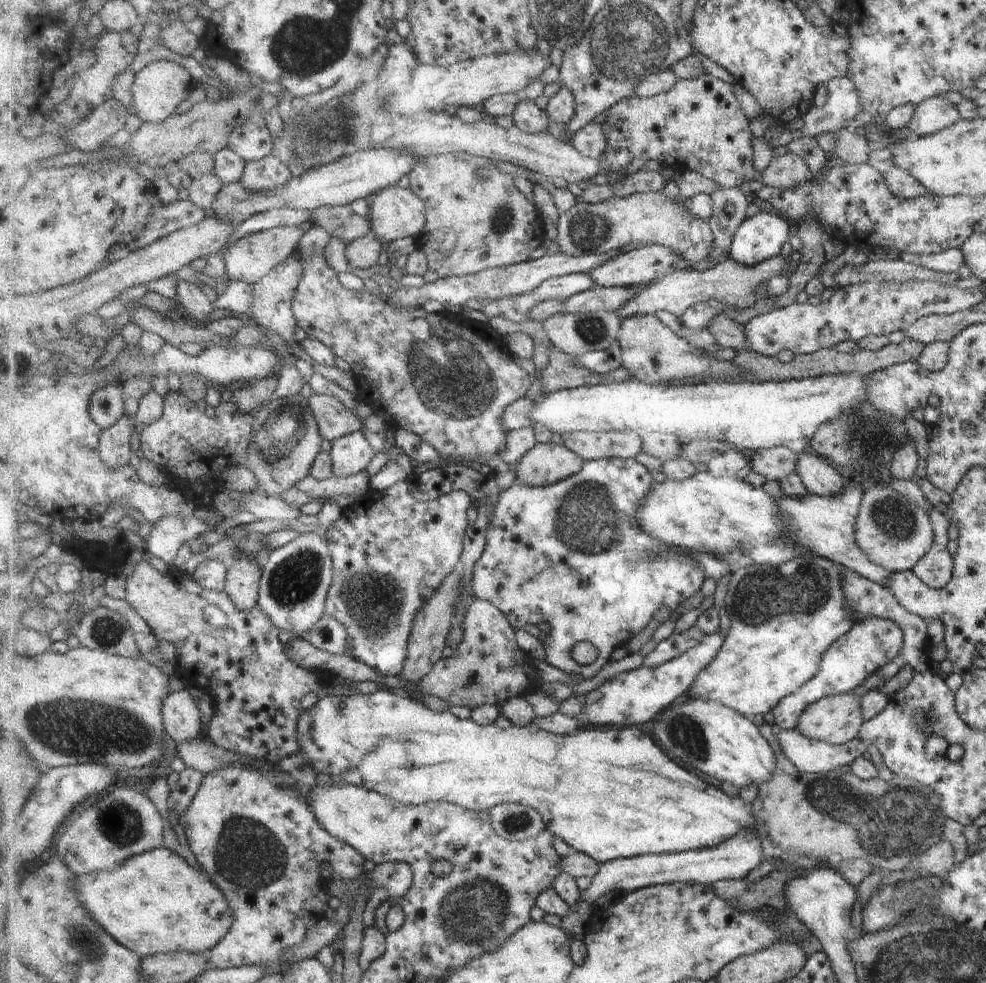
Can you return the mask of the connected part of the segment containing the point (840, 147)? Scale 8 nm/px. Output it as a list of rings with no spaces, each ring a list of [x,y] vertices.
[[[845,128],[833,132],[832,154],[835,154],[843,165],[858,165],[867,162],[870,150],[867,148],[867,141],[861,135]]]

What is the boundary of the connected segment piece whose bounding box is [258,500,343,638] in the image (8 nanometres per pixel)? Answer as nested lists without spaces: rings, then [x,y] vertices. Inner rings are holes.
[[[333,500],[323,501],[318,513],[319,528],[275,549],[262,570],[258,606],[277,628],[294,632],[297,638],[305,638],[307,632],[325,616],[326,600],[334,579],[332,553],[326,532],[341,518],[342,509]]]

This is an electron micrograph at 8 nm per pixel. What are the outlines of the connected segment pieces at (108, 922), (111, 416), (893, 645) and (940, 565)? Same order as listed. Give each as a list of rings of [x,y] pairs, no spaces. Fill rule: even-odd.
[[[165,847],[132,857],[125,864],[112,871],[85,873],[78,876],[76,889],[93,918],[107,932],[136,952],[141,959],[167,953],[197,953],[203,955],[212,951],[232,930],[236,912],[232,902],[211,878],[205,878],[202,871],[189,866],[179,854]]]
[[[123,383],[107,384],[90,396],[87,410],[97,426],[103,430],[112,427],[123,415],[127,414],[123,400]]]
[[[865,617],[862,621],[857,621],[851,630],[841,635],[824,652],[818,674],[809,679],[795,694],[784,698],[772,710],[775,724],[779,725],[783,731],[795,730],[800,716],[811,704],[816,700],[846,693],[861,686],[869,674],[875,673],[887,661],[892,661],[899,654],[901,645],[902,634],[891,621],[877,617]]]
[[[935,509],[928,510],[932,526],[933,538],[929,550],[910,568],[910,571],[923,583],[932,589],[943,588],[952,573],[952,557],[947,553],[948,518]]]

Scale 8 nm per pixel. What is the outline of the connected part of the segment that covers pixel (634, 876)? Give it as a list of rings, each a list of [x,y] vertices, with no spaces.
[[[744,829],[733,839],[719,846],[700,851],[682,853],[663,853],[643,855],[638,857],[620,858],[601,864],[599,872],[586,890],[583,890],[579,901],[595,904],[599,896],[615,888],[633,892],[639,889],[664,885],[667,883],[689,882],[713,885],[723,879],[745,879],[751,870],[755,870],[765,860],[761,840],[755,835],[755,830]]]

